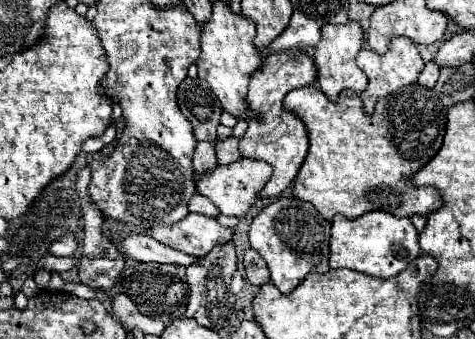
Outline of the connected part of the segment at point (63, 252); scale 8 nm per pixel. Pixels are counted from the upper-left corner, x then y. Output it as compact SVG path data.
M69 231L69 233L61 235L57 241L51 243L49 253L51 253L51 255L57 255L57 257L71 257L71 255L75 255L77 247L79 247L77 237L75 237L73 231Z

